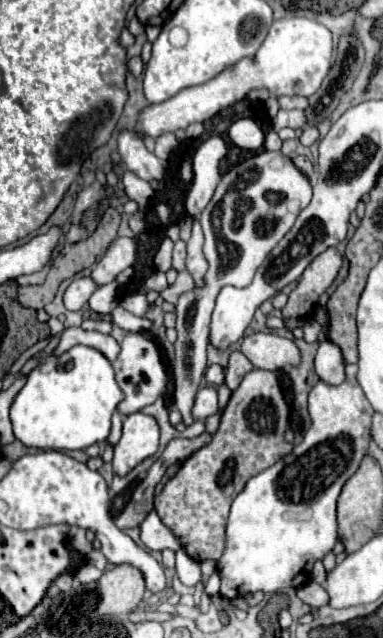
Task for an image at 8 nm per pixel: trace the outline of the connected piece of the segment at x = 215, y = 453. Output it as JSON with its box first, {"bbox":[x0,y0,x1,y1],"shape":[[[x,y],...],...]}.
{"bbox":[154,368,294,560],"shape":[[[254,368],[246,374],[238,390],[232,392],[214,440],[194,452],[154,498],[160,520],[174,532],[192,560],[218,560],[222,556],[232,500],[244,490],[254,474],[270,468],[294,448],[284,440],[288,416],[290,406],[284,400],[276,372]]]}

